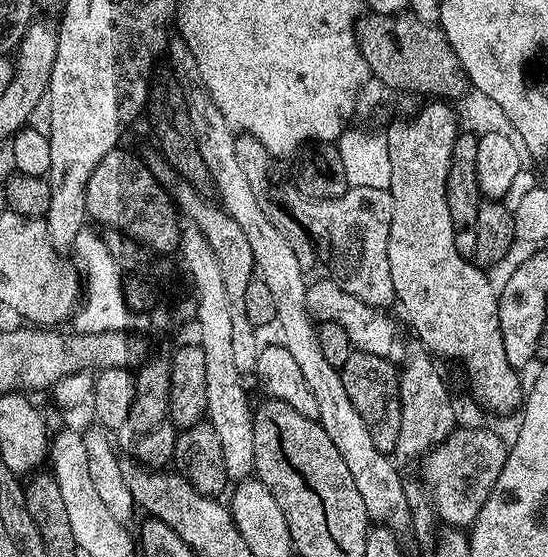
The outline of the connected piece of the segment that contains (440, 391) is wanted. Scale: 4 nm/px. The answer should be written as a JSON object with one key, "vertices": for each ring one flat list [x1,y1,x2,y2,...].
{"vertices":[[426,351,408,352,399,369,401,395,401,435,397,435,394,456,400,462,415,461,431,452,456,428,455,409,447,385,435,366,436,358]]}

